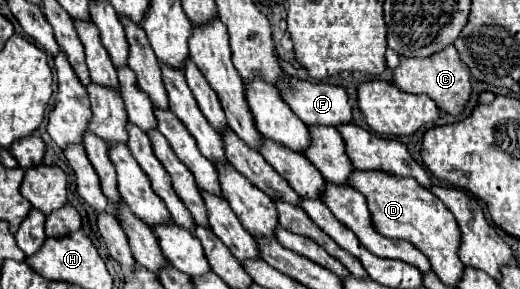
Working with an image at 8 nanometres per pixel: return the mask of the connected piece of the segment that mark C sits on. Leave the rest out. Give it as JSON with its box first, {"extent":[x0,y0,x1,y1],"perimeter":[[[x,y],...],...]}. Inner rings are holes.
{"extent":[394,46,470,114],"perimeter":[[[446,46],[444,50],[428,56],[428,58],[400,58],[398,68],[394,68],[394,84],[410,94],[426,94],[430,96],[440,110],[448,114],[460,114],[470,98],[470,74],[464,68],[458,50],[454,46]]]}

